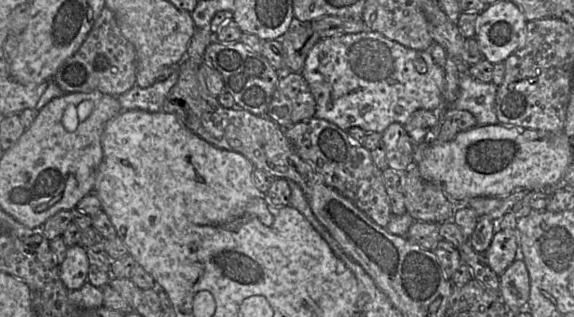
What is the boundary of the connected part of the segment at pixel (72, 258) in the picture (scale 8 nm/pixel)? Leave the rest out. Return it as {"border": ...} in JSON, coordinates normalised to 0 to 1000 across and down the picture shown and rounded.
{"border":[[[141,770],[118,779],[115,811],[103,836],[103,868],[118,915],[134,915],[152,886],[157,830],[150,782]]]}

